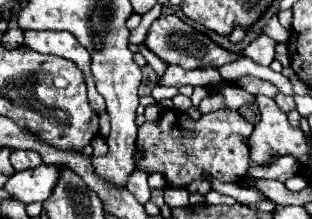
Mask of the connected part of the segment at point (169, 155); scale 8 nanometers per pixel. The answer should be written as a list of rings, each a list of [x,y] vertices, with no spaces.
[[[217,110],[211,114],[201,116],[201,120],[191,120],[185,112],[163,112],[159,122],[145,122],[143,126],[139,126],[139,134],[137,134],[137,144],[139,150],[143,152],[143,158],[139,160],[137,168],[149,170],[149,172],[161,172],[165,176],[165,180],[169,182],[169,186],[187,186],[193,180],[201,180],[205,178],[203,172],[209,172],[213,178],[217,178],[219,182],[239,182],[243,180],[243,174],[249,168],[249,146],[247,146],[247,138],[253,132],[253,124],[249,124],[237,110]]]

